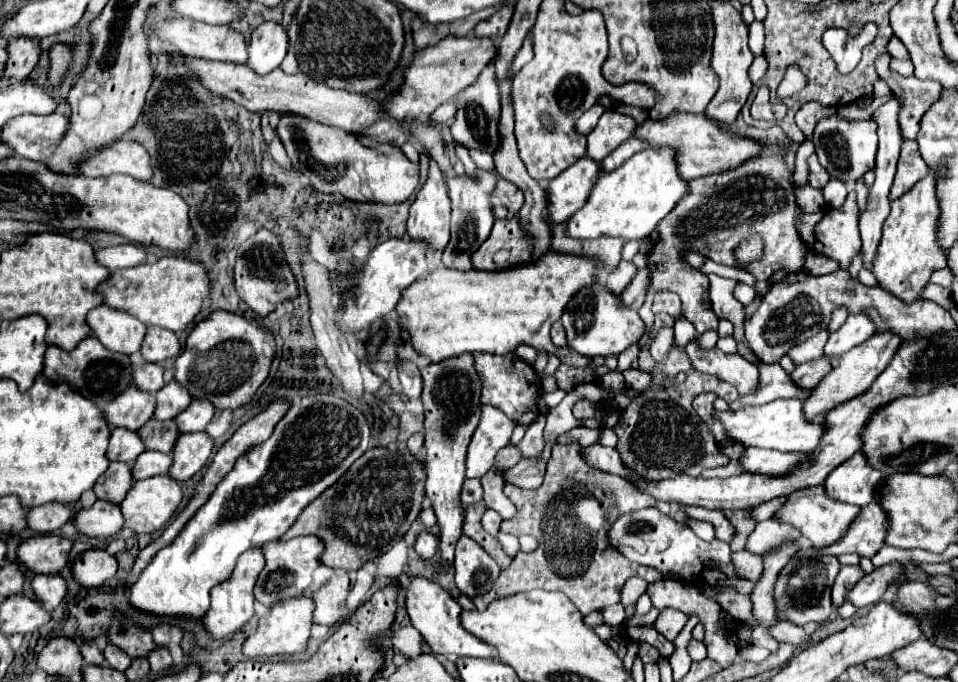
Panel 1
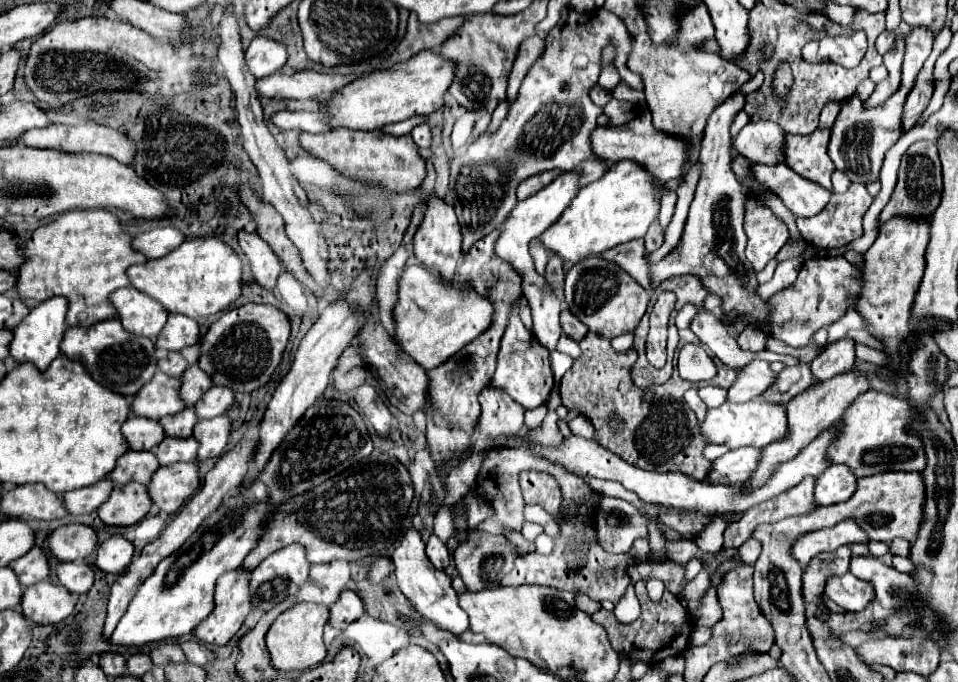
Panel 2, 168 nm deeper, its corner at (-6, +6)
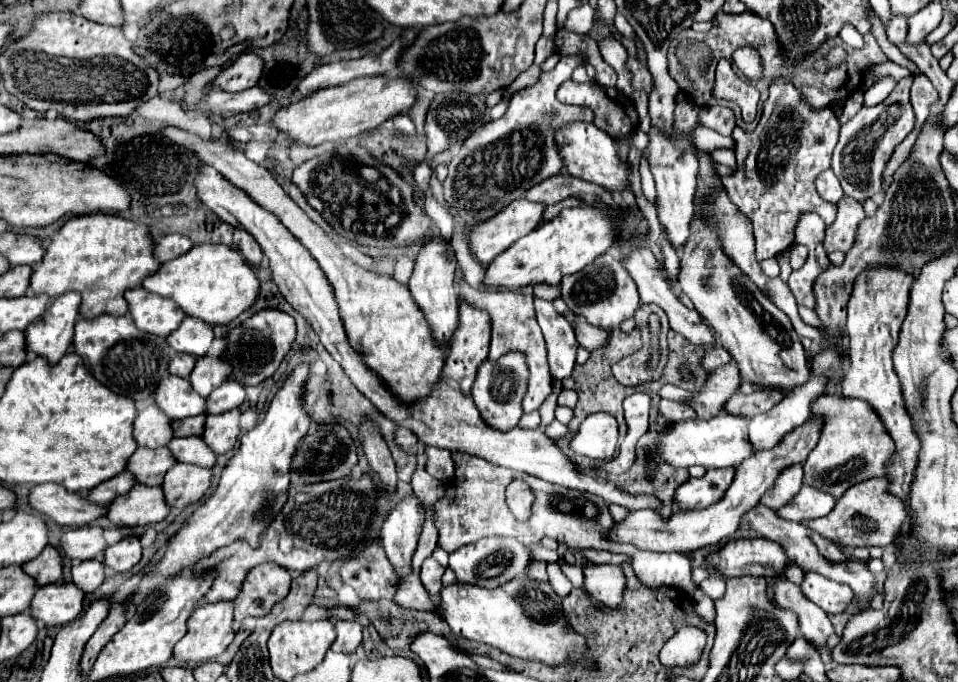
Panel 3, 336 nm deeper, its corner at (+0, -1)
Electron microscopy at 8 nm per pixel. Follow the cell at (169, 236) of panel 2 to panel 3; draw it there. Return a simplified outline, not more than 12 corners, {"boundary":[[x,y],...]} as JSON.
{"boundary":[[168,234],[156,240],[154,256],[168,262],[192,248],[182,234]]}

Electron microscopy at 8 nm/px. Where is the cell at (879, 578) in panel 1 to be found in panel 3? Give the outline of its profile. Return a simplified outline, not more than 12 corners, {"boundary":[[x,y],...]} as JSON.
{"boundary":[[804,572],[802,594],[826,614],[844,612],[852,600],[846,584]]}

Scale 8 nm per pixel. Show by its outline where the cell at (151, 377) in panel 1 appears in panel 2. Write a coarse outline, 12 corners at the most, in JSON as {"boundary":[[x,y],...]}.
{"boundary":[[166,353],[158,369],[170,377],[180,377],[186,359],[180,353]]}

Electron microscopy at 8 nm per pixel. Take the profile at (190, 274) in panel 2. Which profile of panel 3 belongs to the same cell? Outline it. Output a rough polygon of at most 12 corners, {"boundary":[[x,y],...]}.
{"boundary":[[226,244],[192,246],[142,286],[228,324],[254,306],[256,270]]}

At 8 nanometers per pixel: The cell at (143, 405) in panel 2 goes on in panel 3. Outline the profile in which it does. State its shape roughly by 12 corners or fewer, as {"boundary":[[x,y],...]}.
{"boundary":[[188,378],[160,382],[156,404],[174,420],[206,414]]}

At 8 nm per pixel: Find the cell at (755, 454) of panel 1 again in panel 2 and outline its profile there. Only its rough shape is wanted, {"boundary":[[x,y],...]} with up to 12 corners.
{"boundary":[[762,449],[728,451],[714,461],[710,483],[742,485]]}

